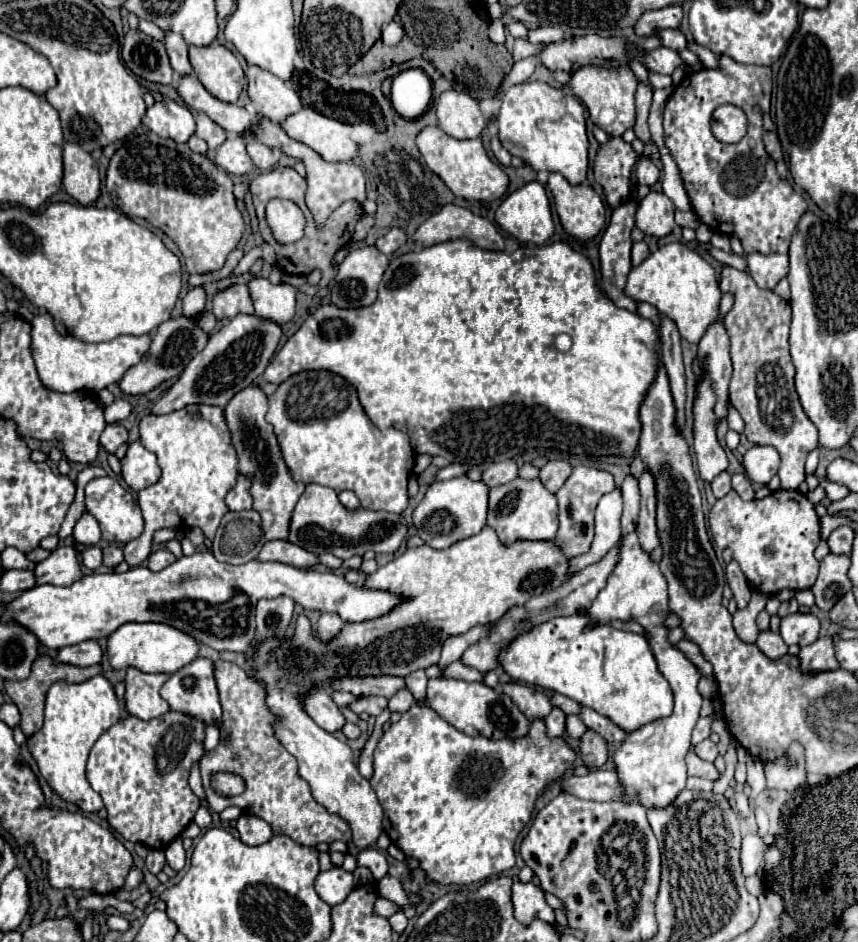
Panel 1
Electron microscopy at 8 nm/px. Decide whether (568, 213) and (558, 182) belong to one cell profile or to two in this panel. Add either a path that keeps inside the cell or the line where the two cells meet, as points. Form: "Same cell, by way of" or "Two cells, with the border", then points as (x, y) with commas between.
Same cell, by way of (561, 209)

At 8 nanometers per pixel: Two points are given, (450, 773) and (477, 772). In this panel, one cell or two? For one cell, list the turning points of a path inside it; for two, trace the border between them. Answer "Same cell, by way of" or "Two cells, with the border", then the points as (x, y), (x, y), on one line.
Same cell, by way of (464, 772)

